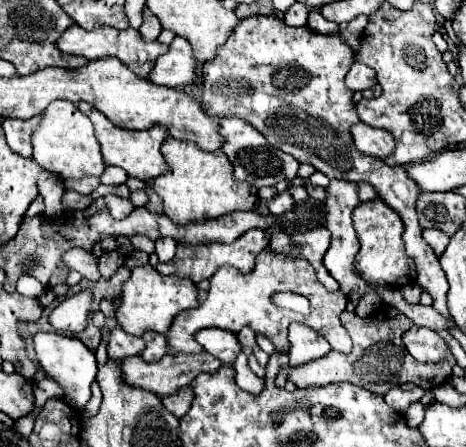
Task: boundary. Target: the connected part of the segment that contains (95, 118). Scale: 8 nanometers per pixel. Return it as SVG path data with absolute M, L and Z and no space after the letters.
M80 102L78 108L92 120L94 130L96 130L96 138L102 146L104 162L108 166L118 166L118 168L126 170L128 176L134 176L134 178L146 180L146 182L168 172L168 166L160 154L160 146L168 138L168 130L164 130L164 126L150 126L148 130L140 130L140 132L138 130L124 130L124 128L114 126L100 110L96 110L94 106L90 106L86 102Z

